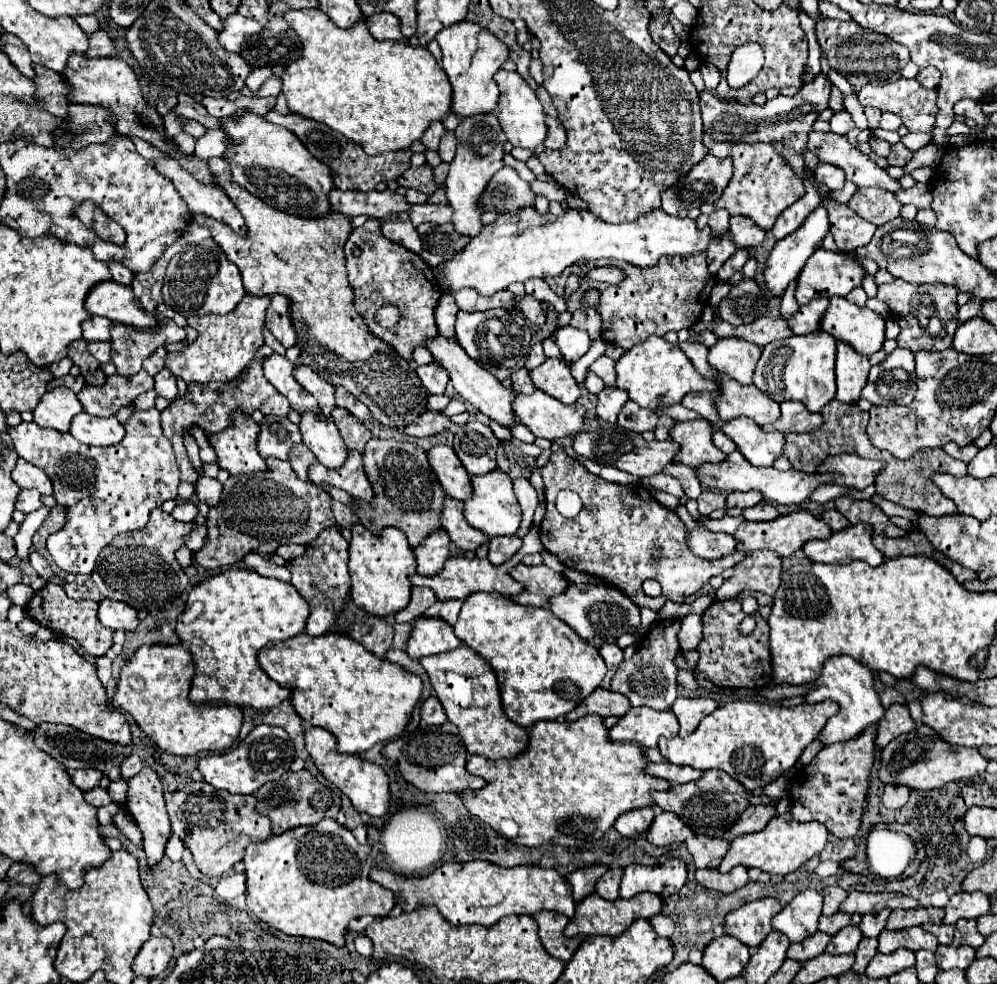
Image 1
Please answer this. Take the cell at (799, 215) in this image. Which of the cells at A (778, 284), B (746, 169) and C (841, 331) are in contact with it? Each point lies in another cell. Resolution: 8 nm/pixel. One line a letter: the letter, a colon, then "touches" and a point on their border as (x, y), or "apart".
A: touches (802, 223)
B: touches (790, 205)
C: apart

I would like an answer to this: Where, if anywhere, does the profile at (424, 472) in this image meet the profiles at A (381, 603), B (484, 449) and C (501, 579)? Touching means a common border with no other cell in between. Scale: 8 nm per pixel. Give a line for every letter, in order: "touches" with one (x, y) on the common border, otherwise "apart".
A: touches (386, 529)
B: apart
C: apart

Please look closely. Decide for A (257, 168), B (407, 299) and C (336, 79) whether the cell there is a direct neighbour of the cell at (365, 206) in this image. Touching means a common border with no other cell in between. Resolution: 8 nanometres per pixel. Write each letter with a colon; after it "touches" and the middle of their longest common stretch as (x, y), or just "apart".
A: touches (329, 200)
B: touches (376, 219)
C: apart

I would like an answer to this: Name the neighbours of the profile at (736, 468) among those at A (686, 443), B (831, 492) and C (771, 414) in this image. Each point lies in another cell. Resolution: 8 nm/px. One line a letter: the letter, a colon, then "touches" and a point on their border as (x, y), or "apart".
A: touches (710, 462)
B: touches (818, 487)
C: apart

